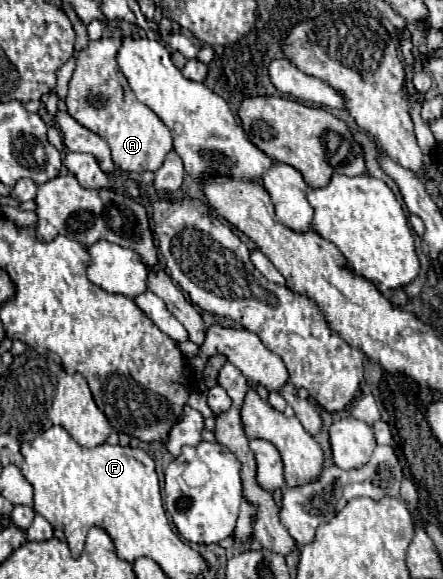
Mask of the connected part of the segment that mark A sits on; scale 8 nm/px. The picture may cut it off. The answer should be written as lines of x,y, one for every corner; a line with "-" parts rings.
102,38
96,42
90,40
88,46
78,52
76,70
68,84
68,114
84,128
92,130
108,142
112,160
124,172
156,172
162,166
166,154
172,150
172,134
148,106
134,98
134,92
130,90
124,74
118,70
116,64
118,48
120,38

